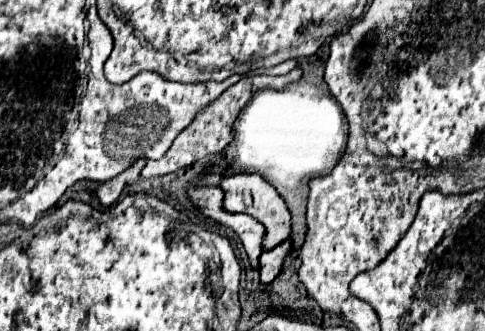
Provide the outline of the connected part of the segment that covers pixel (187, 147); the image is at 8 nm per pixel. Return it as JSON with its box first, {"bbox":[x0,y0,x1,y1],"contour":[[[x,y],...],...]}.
{"bbox":[142,68,302,178],"contour":[[[294,68],[292,72],[288,72],[286,76],[244,76],[238,84],[230,86],[216,102],[212,102],[210,106],[206,106],[196,118],[194,122],[182,130],[174,144],[170,146],[170,150],[160,158],[160,160],[148,160],[144,170],[142,170],[142,176],[144,178],[152,178],[152,176],[164,176],[168,172],[176,172],[184,166],[190,166],[192,162],[204,158],[204,156],[210,156],[210,154],[216,154],[216,152],[222,152],[230,140],[232,140],[232,124],[238,116],[238,112],[246,106],[246,102],[262,88],[286,88],[288,84],[292,82],[298,82],[302,78],[302,70],[300,68]]]}

